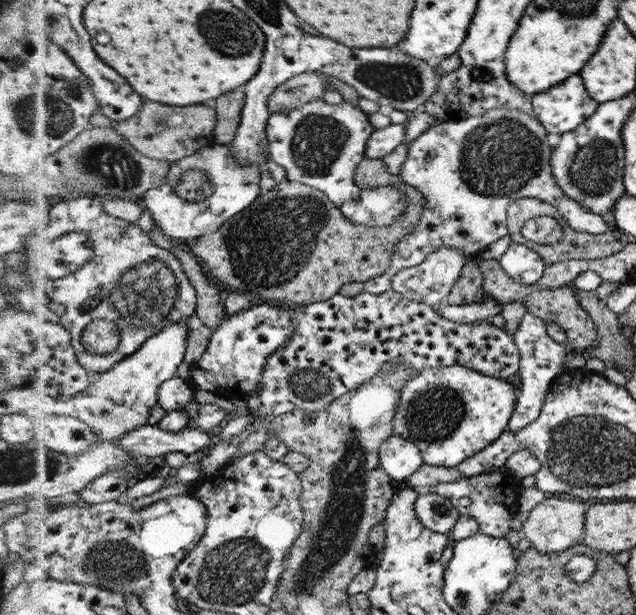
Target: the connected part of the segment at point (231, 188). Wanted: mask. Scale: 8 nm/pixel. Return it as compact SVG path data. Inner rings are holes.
M215 143L172 164L167 183L147 191L141 202L151 211L155 223L166 237L176 239L177 242L188 246L203 235L216 233L229 219L246 211L255 201L258 201L264 192L261 187L262 171L257 166L242 166L236 163L236 157L230 145ZM191 170L201 170L210 175L216 187L216 192L210 198L191 202L182 198L174 190L180 185L183 174Z

